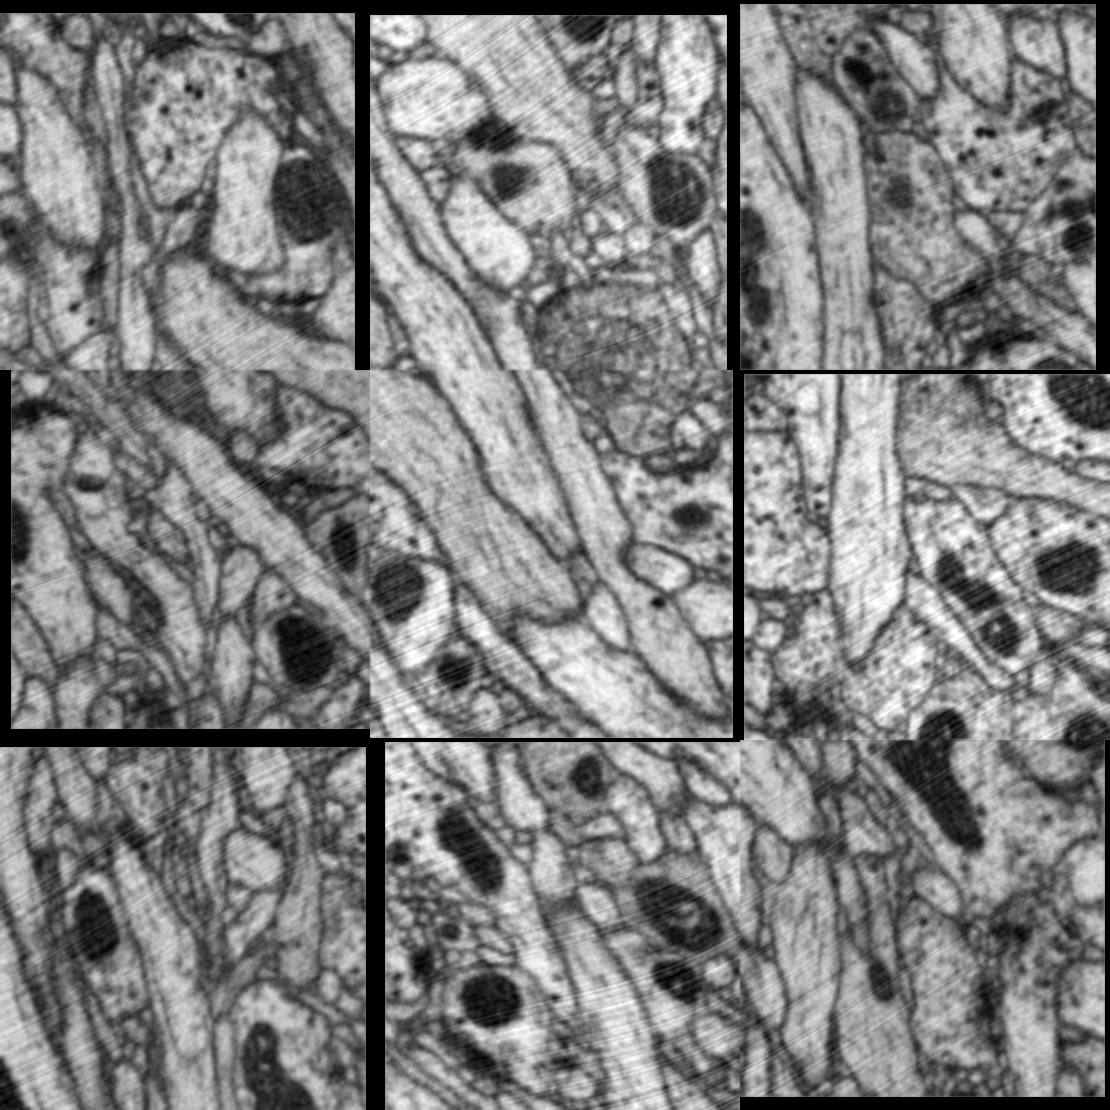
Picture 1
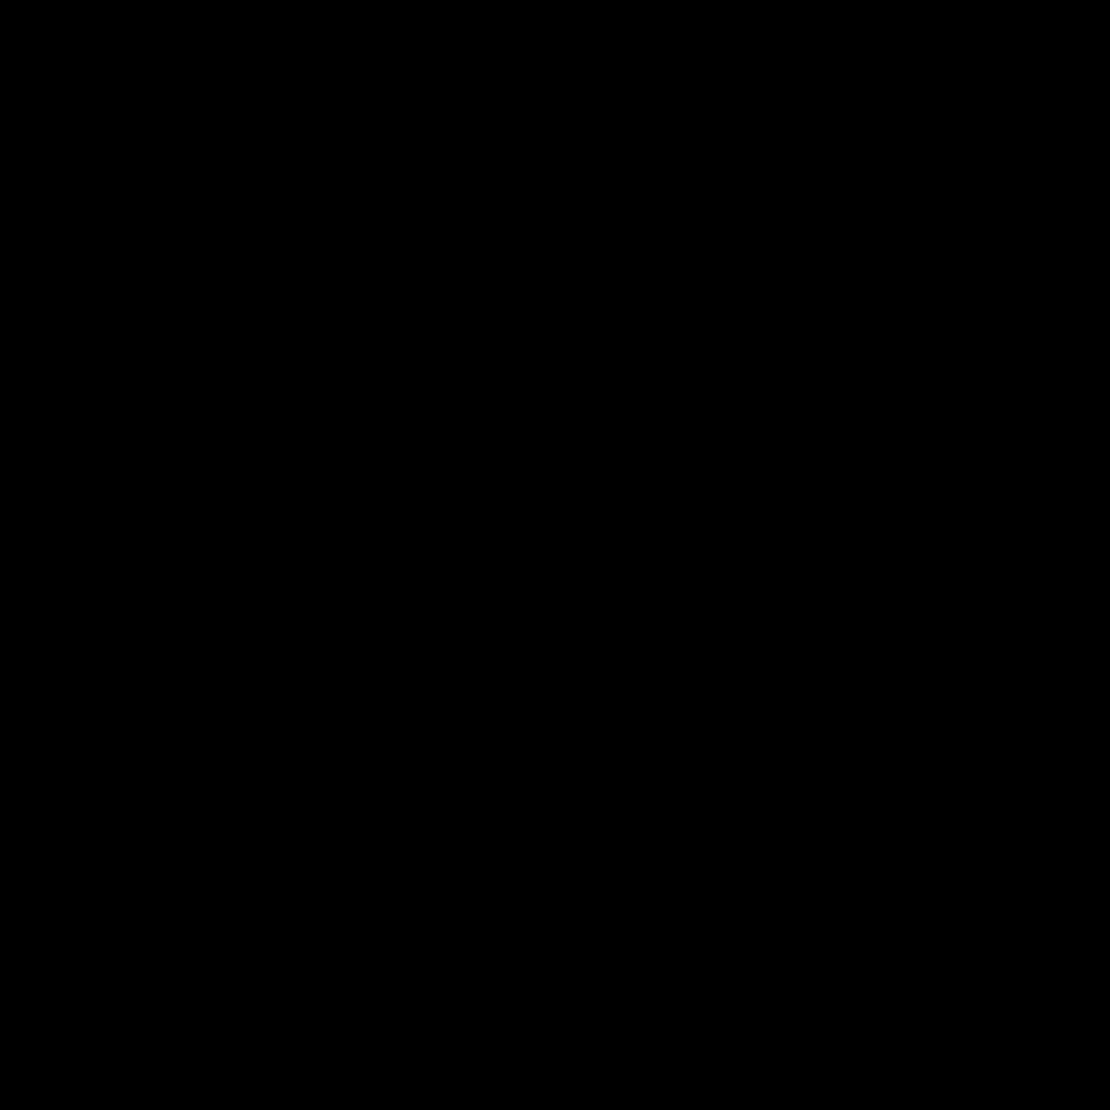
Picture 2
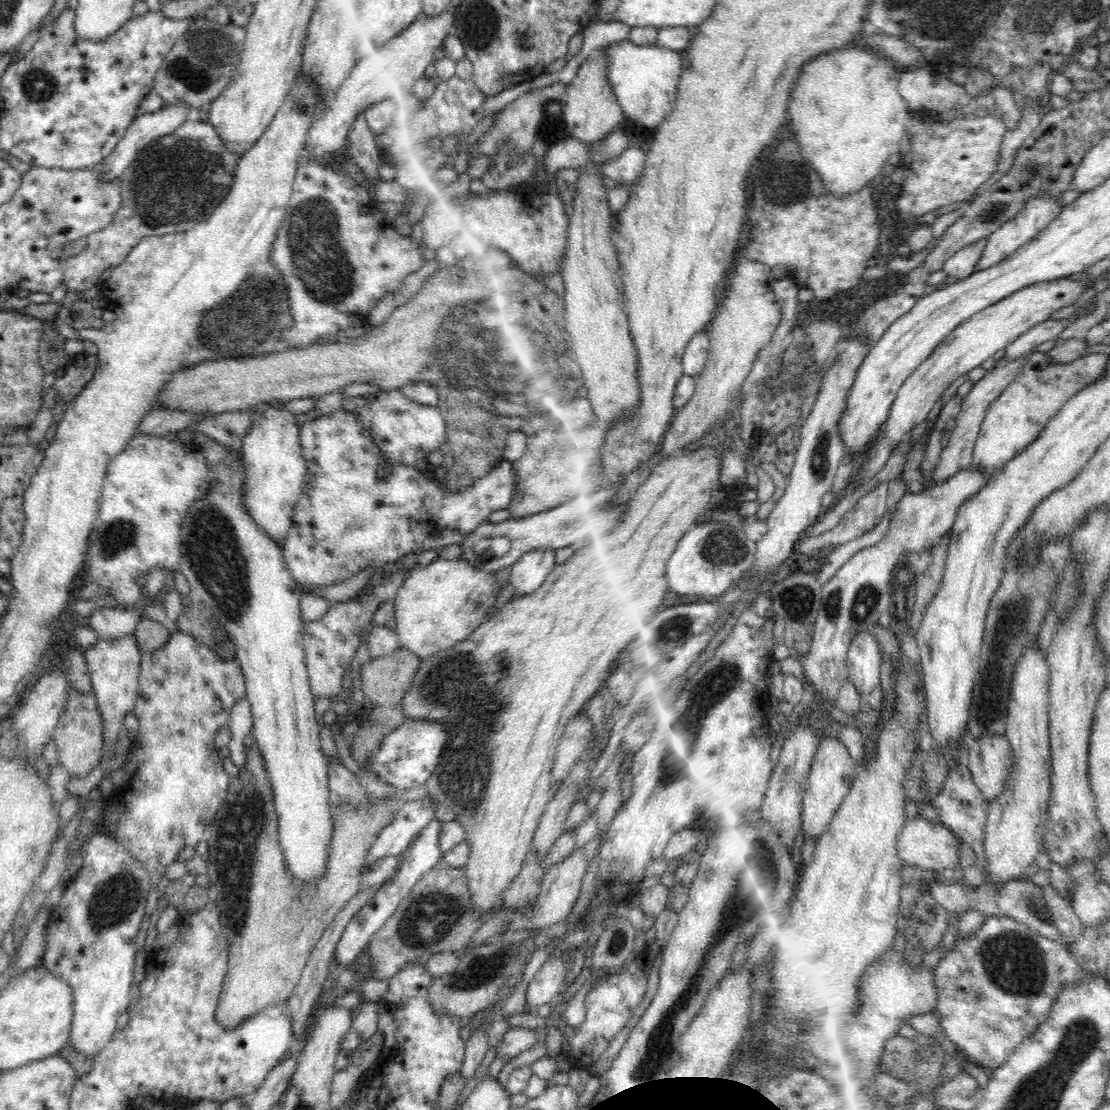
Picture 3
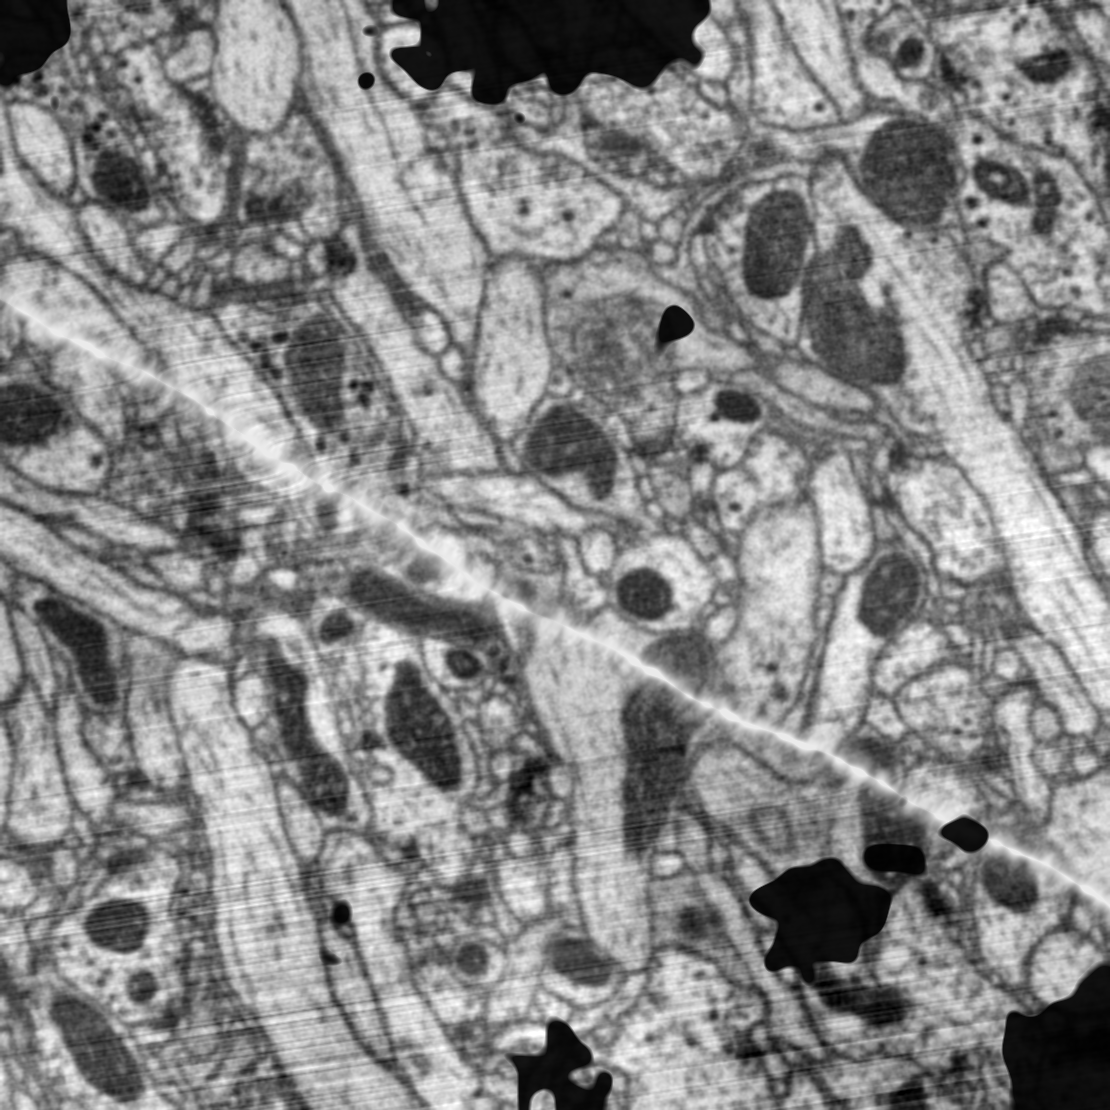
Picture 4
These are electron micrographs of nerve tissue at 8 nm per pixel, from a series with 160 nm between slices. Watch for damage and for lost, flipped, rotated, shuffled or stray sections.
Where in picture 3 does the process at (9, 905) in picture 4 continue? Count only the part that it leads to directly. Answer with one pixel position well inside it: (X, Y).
(1092, 900)

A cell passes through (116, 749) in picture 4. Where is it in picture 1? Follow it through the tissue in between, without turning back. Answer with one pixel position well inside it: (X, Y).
(110, 715)

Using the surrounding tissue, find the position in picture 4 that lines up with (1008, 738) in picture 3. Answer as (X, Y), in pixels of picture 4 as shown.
(92, 726)

